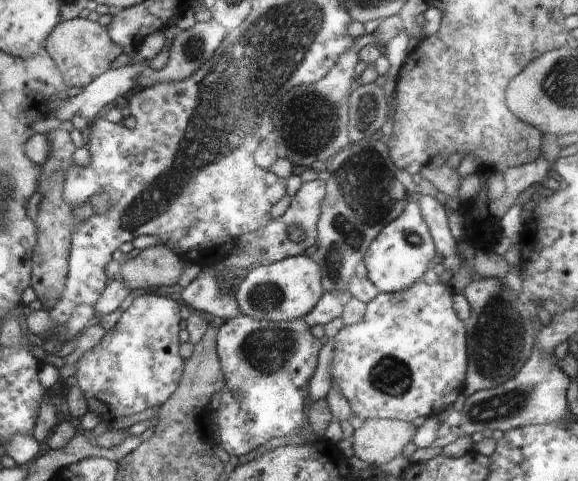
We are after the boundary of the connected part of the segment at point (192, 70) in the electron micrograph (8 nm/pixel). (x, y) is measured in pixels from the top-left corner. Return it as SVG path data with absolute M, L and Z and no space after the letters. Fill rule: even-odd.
M213 18L208 22L196 21L194 26L180 30L172 40L169 47L168 62L159 71L145 68L138 80L138 88L147 88L150 84L165 83L166 81L182 81L182 78L188 78L198 72L206 60L210 60L214 51L222 44L227 31Z

